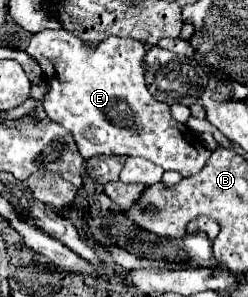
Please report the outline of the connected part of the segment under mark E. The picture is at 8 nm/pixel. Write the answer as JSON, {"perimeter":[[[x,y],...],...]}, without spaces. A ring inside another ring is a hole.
{"perimeter":[[[42,30],[38,34],[32,34],[26,52],[42,66],[42,72],[50,86],[50,92],[42,100],[42,106],[48,118],[64,126],[66,130],[70,130],[80,154],[86,160],[100,154],[140,156],[140,158],[152,160],[164,170],[178,170],[182,176],[192,176],[200,172],[206,160],[210,158],[212,150],[206,150],[206,148],[198,150],[196,144],[192,142],[192,136],[186,132],[188,128],[172,118],[170,106],[164,102],[158,102],[148,92],[148,86],[144,80],[146,46],[142,42],[134,38],[110,36],[94,46],[68,30]]]}

